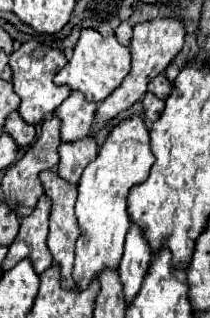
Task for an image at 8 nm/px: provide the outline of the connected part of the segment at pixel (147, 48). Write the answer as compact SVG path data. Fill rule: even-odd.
M154 19L154 21L146 21L146 23L140 23L134 27L134 35L132 35L132 41L130 41L130 55L132 55L132 69L130 73L124 77L122 85L106 99L98 105L96 109L96 117L94 117L94 123L90 127L90 137L96 135L96 131L104 129L118 113L126 111L128 107L132 107L138 99L142 99L142 95L146 93L146 85L150 79L154 79L156 75L160 75L168 65L170 61L176 57L176 53L182 49L184 45L184 25L182 21L178 19Z

